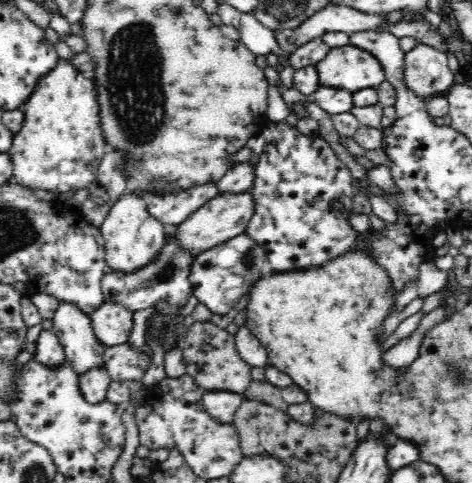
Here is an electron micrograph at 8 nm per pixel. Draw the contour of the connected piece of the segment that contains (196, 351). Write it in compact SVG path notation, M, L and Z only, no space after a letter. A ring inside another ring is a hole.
M194 322L182 338L182 360L187 374L204 390L243 394L253 382L253 370L240 356L235 338L212 322Z

